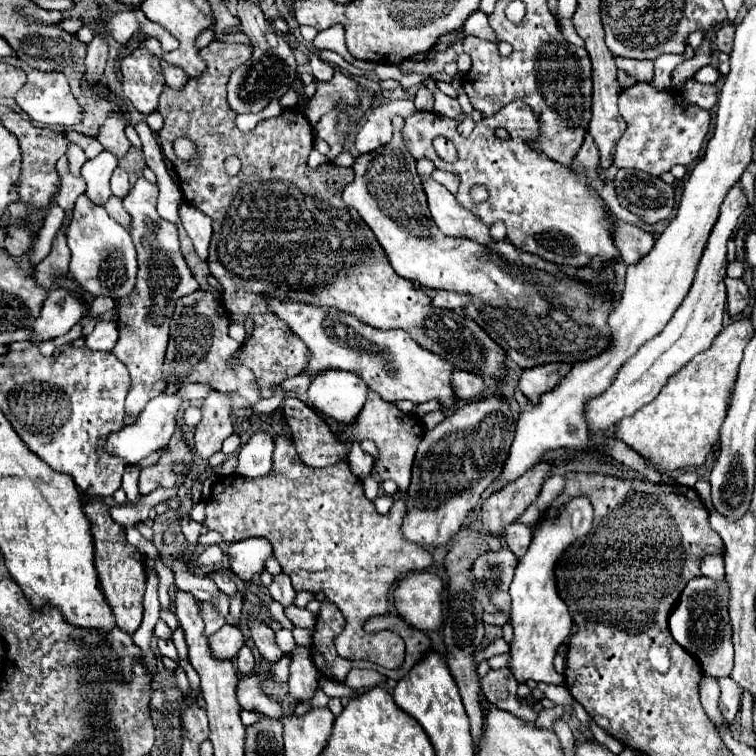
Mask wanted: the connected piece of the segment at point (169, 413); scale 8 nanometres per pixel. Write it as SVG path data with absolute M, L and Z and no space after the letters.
M176 395L154 397L132 425L126 425L124 429L108 435L106 449L110 449L110 455L118 455L126 465L138 465L142 459L160 451L170 441L176 427L176 415L178 415L180 405L182 401Z

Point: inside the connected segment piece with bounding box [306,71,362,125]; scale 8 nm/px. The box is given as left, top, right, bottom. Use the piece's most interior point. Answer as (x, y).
(340, 89)

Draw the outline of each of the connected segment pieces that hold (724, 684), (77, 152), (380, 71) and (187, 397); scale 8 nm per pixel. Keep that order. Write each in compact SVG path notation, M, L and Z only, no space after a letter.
M718 677L716 681L720 685L720 711L722 711L722 717L728 723L732 723L738 709L740 709L740 693L742 693L742 689L730 677Z
M68 143L66 157L68 157L68 163L70 163L70 173L80 175L80 167L82 167L82 165L84 165L84 161L86 161L84 151L82 151L76 143Z
M376 65L374 73L378 79L400 79L400 77L404 77L400 73L400 69L388 69L388 65Z
M191 383L180 385L180 389L176 391L176 395L178 395L182 401L196 401L196 399L206 398L212 389L209 385Z

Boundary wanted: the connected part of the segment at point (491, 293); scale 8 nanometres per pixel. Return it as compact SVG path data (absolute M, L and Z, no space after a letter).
M396 119L394 137L390 143L356 157L352 165L354 181L348 183L342 191L344 203L354 207L362 221L374 231L392 269L400 277L418 281L420 285L430 289L466 291L472 297L472 303L464 307L466 315L472 317L478 325L482 325L482 329L506 351L506 355L520 369L554 361L564 361L572 365L598 355L598 351L602 351L602 347L606 345L606 335L610 335L606 327L606 317L612 307L594 307L594 313L590 313L590 307L586 307L586 303L590 303L590 299L586 299L588 285L574 283L574 287L562 287L562 283L554 283L554 279L550 279L546 271L538 271L538 267L518 267L512 263L502 263L498 255L490 255L480 243L472 243L464 237L442 235L442 231L438 231L438 227L430 219L426 193L416 171L416 161L402 143L400 127L402 119Z

